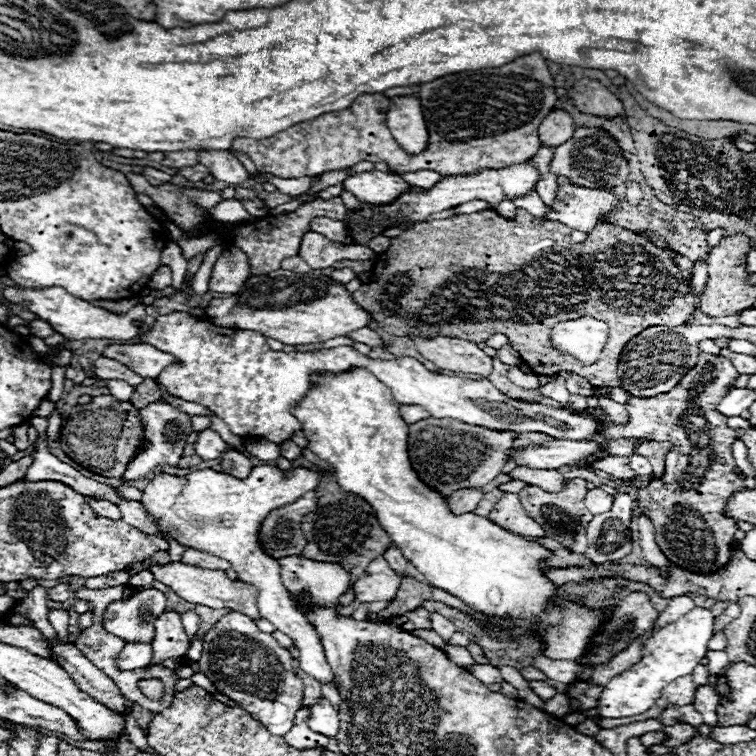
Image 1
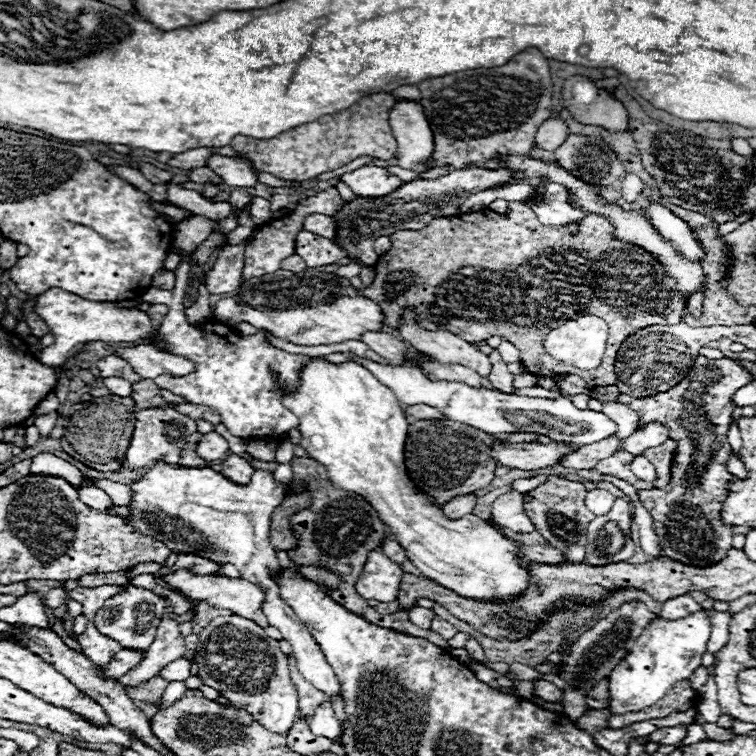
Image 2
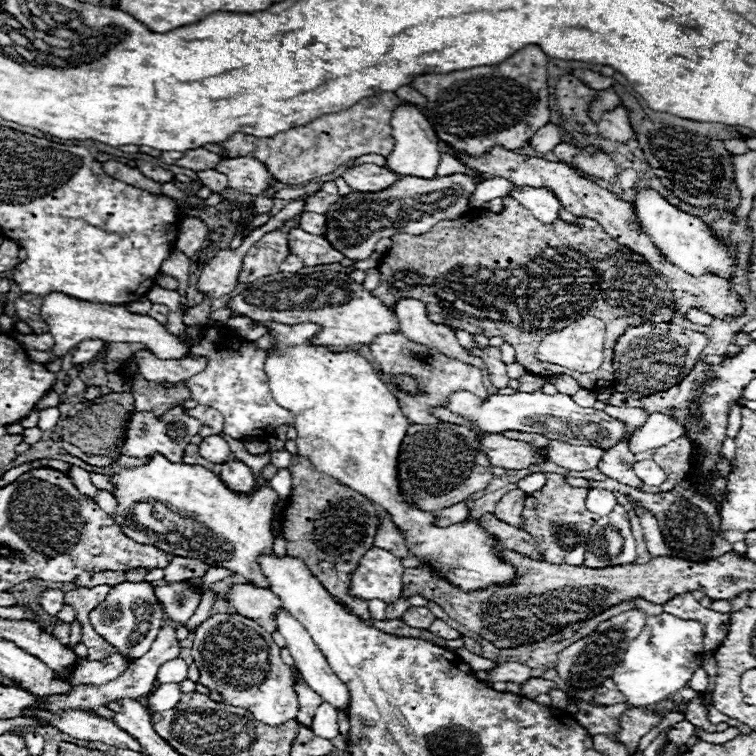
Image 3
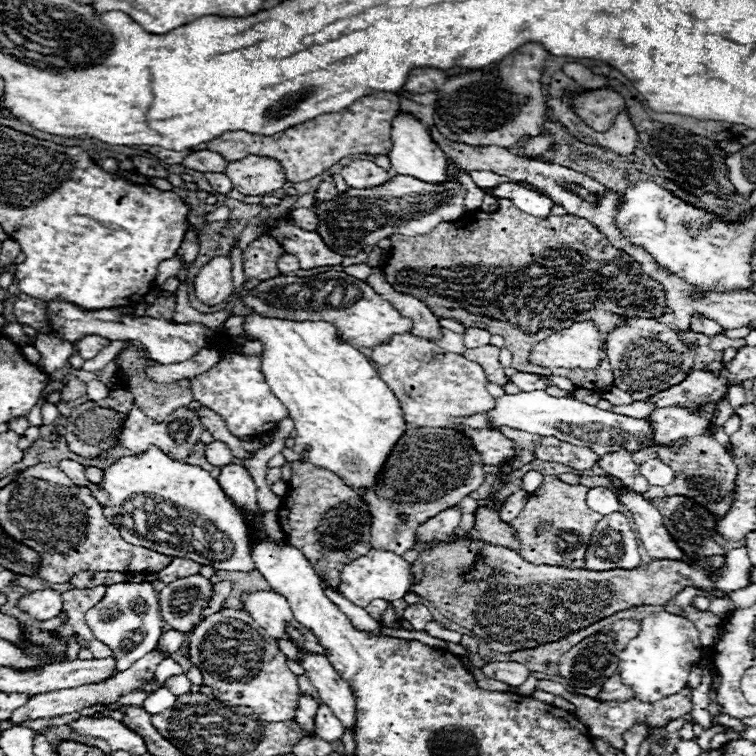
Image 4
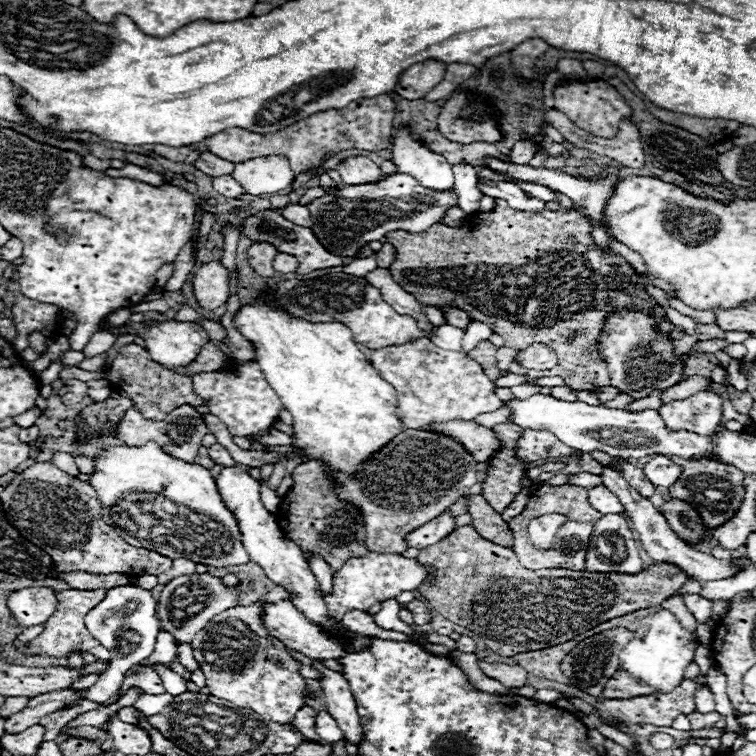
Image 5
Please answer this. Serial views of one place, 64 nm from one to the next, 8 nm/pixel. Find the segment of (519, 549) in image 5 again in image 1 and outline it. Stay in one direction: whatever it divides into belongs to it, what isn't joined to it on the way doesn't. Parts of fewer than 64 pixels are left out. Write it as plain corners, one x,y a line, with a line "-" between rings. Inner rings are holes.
576,478
572,482
568,482
568,486
556,494
550,494
546,490
540,490
538,486
528,486
520,492
520,502
526,510
526,514
538,522
542,526
542,530
546,532
548,538
560,542
566,550
574,552
574,554
584,554
586,552
586,526
592,520
592,514
586,510
584,506
584,498
586,498
586,482

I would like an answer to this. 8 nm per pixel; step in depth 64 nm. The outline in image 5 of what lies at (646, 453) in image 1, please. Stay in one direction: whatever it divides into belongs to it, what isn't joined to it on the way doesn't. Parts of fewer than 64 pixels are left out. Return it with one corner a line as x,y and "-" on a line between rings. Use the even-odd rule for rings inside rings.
672,458
674,462
678,464
684,464
684,472
682,476
678,478
678,482
674,486
670,486
670,496
672,498
678,498
678,500
684,500
688,504
696,504
692,506
704,526
708,528
718,528
722,524
726,524
726,520
730,520
734,514
736,514
736,508
740,508
740,502
742,502
742,494
744,494
744,474
732,466
726,466
726,464
720,464
720,462
712,462
712,460
682,460
682,458

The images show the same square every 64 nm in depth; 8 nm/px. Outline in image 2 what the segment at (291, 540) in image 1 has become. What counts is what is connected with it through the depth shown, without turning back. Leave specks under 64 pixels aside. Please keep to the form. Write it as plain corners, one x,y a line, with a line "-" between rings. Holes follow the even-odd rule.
304,494
304,496
288,496
274,510
272,520
270,520
270,542
274,550
290,550
296,544
296,538
294,538
292,528
288,526
288,520
296,510
306,508
306,506
310,506
310,498

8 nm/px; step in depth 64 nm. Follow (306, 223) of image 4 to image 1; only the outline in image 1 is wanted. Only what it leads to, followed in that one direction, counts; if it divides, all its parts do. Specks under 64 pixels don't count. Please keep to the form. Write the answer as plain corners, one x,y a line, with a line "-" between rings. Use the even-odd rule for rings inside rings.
312,218
312,224
310,224
310,230
312,232
318,232
334,242
340,242
340,244
354,244
350,240
350,236
346,234
346,224
340,222
340,220
330,220
330,218

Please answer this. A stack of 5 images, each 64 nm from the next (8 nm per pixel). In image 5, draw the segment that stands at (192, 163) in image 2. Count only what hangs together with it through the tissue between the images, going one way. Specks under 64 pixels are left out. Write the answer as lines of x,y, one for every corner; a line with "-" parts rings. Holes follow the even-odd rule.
210,152
202,154
202,156
194,162
194,166
196,166
198,170
202,170
204,174
208,174
208,176
228,176
228,174
232,174
232,170
234,170
234,164
232,164
232,162
222,160
222,158
218,158
218,156
210,154

